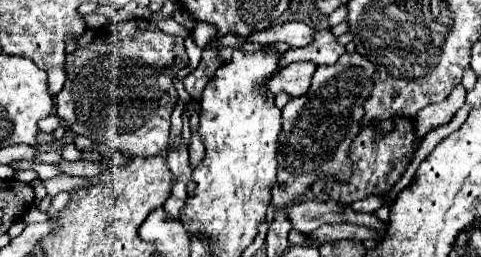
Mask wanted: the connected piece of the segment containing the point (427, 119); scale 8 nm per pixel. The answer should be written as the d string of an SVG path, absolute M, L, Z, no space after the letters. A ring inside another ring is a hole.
M457 87L455 91L451 91L451 95L443 103L421 109L419 115L417 115L415 137L422 140L427 131L431 131L433 127L441 127L441 125L449 123L463 103L465 103L465 89Z

